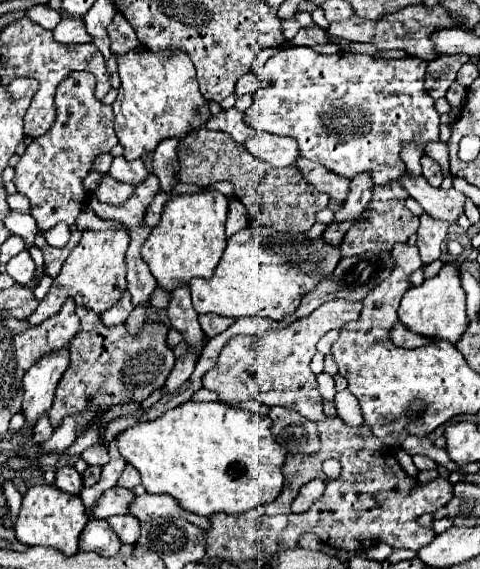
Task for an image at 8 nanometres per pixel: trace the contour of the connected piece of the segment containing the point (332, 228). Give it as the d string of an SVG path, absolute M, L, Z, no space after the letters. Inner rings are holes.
M347 219L347 221L341 221L341 223L333 223L333 225L327 225L327 229L323 231L323 241L327 243L327 245L331 245L331 247L339 247L341 245L341 241L343 241L343 237L345 237L345 233L353 227L353 225L357 225L359 223L359 219Z

